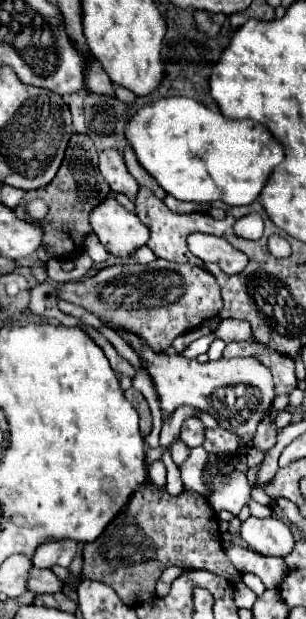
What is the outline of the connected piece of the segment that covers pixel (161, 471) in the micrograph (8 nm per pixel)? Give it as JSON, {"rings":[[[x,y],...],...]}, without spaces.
{"rings":[[[154,461],[150,465],[150,483],[160,491],[166,487],[166,467],[162,461]]]}

